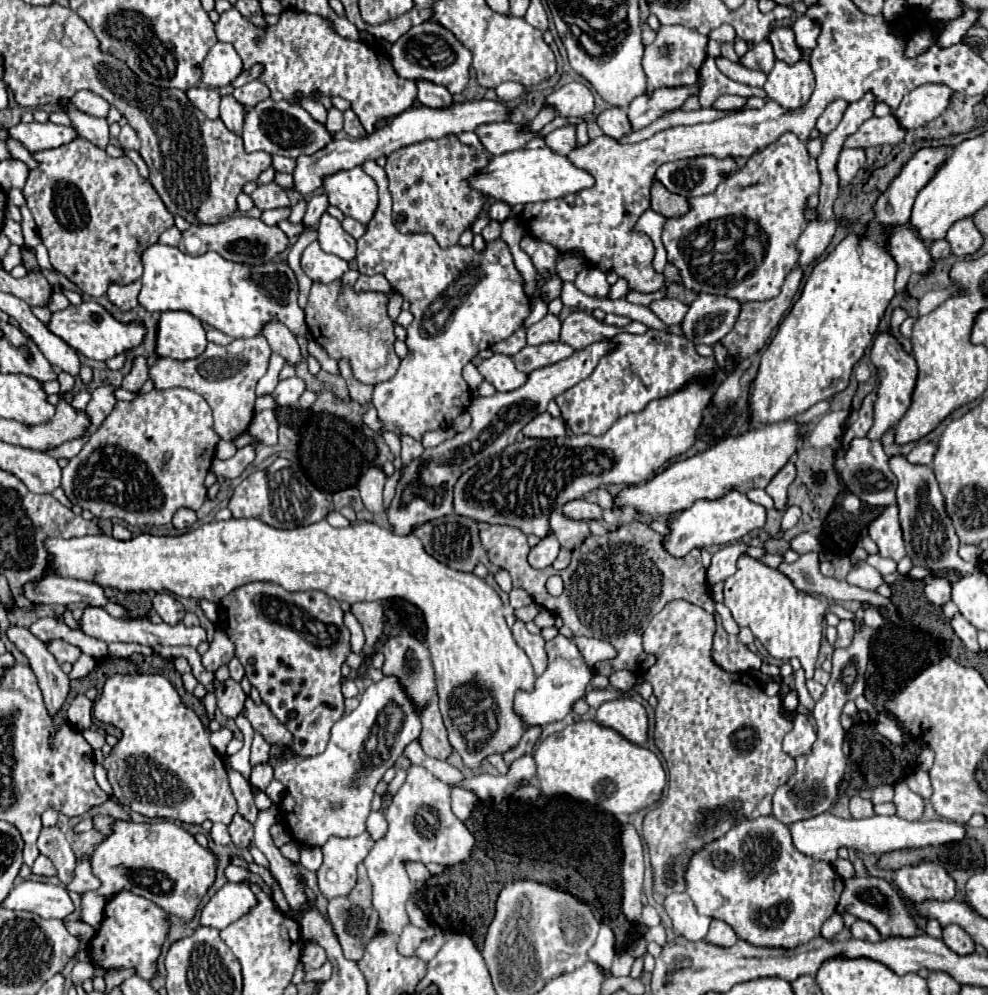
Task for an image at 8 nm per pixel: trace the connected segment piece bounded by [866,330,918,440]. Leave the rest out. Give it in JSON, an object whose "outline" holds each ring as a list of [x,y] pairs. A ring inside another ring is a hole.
{"outline":[[[886,330],[880,332],[874,340],[872,352],[870,352],[870,360],[872,364],[878,368],[878,374],[882,374],[880,382],[878,382],[878,392],[876,392],[876,402],[874,402],[874,412],[876,412],[876,422],[872,424],[870,432],[868,432],[868,440],[880,438],[882,432],[886,432],[888,428],[892,428],[908,410],[910,402],[912,402],[912,390],[916,384],[916,376],[918,376],[918,368],[916,368],[916,360],[912,354],[908,354],[902,344],[896,340],[896,336]]]}

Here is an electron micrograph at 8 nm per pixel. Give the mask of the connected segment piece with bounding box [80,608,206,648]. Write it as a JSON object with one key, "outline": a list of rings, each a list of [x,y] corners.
{"outline":[[[84,608],[84,616],[82,616],[82,632],[94,638],[100,638],[104,642],[138,642],[138,644],[148,644],[148,646],[192,646],[196,648],[200,642],[206,640],[206,632],[204,628],[196,626],[196,628],[188,628],[182,622],[168,626],[168,624],[152,624],[148,618],[142,620],[114,620],[108,612],[104,612],[102,608]]]}

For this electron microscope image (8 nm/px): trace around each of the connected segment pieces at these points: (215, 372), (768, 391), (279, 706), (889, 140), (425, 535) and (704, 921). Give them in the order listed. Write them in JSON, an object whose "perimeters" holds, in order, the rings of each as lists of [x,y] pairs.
{"perimeters":[[[[264,336],[254,338],[240,338],[230,342],[228,346],[208,344],[202,356],[194,360],[170,360],[160,358],[150,368],[150,378],[154,380],[154,388],[166,390],[174,386],[184,386],[188,390],[198,392],[212,408],[214,416],[214,430],[222,440],[234,440],[242,432],[248,430],[252,416],[254,416],[254,388],[256,382],[266,374],[268,360],[270,360],[270,346]]],[[[920,148],[900,168],[888,190],[872,204],[872,220],[864,236],[850,232],[812,270],[790,314],[780,322],[778,334],[762,354],[760,370],[750,394],[752,424],[776,424],[794,418],[820,400],[828,400],[848,386],[854,364],[872,342],[880,318],[894,298],[896,262],[888,254],[888,228],[908,226],[916,194],[944,164],[950,148]]],[[[250,582],[222,598],[218,606],[218,622],[226,636],[236,646],[236,658],[246,670],[246,678],[260,692],[272,714],[282,726],[292,732],[292,748],[300,756],[316,756],[326,750],[326,736],[334,720],[344,716],[344,696],[340,692],[342,664],[346,662],[350,648],[350,632],[344,626],[344,612],[340,602],[320,590],[308,592],[286,592],[278,584]]],[[[884,116],[884,118],[870,118],[866,120],[858,132],[846,138],[844,148],[870,148],[870,146],[880,146],[880,144],[898,144],[906,136],[906,130],[900,128],[898,120],[894,116]]],[[[458,514],[442,516],[438,520],[432,520],[430,524],[422,524],[422,528],[416,528],[414,536],[420,538],[420,542],[424,544],[424,550],[432,558],[436,558],[438,562],[442,562],[454,570],[472,572],[476,568],[476,564],[488,564],[488,556],[480,544],[480,536],[478,536],[478,524],[466,516],[458,516]]],[[[686,892],[668,894],[664,900],[664,910],[672,920],[676,934],[688,940],[702,940],[706,936],[712,918],[700,916]]]]}

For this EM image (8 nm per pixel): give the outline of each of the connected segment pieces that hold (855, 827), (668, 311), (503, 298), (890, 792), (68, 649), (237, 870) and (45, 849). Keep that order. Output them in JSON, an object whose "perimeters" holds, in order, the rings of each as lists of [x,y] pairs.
{"perimeters":[[[[824,812],[822,816],[814,816],[810,820],[800,820],[798,824],[790,826],[794,846],[804,852],[810,858],[832,862],[836,860],[836,852],[840,846],[854,848],[862,854],[886,854],[894,850],[904,848],[924,848],[924,846],[942,846],[952,842],[962,842],[966,838],[966,826],[950,822],[950,820],[932,820],[932,822],[910,822],[900,816],[870,816],[864,820],[844,820],[838,816],[832,816],[830,812]]],[[[660,298],[660,300],[652,300],[648,306],[666,326],[672,324],[680,324],[682,316],[686,316],[686,304],[682,304],[680,300],[674,298]]],[[[366,160],[362,164],[364,172],[372,176],[378,184],[378,210],[374,218],[366,226],[366,236],[358,240],[356,262],[360,274],[384,274],[394,288],[402,288],[404,298],[410,302],[410,312],[414,314],[414,322],[408,326],[406,346],[408,356],[402,360],[398,374],[394,380],[382,382],[374,388],[372,404],[380,408],[380,420],[388,430],[394,430],[398,436],[408,434],[416,440],[422,438],[428,430],[446,428],[454,422],[454,418],[470,406],[470,390],[466,380],[462,378],[462,368],[484,348],[494,346],[500,340],[512,336],[524,320],[532,312],[532,300],[524,292],[522,274],[516,270],[508,244],[504,240],[494,240],[486,244],[486,250],[476,252],[472,246],[448,246],[440,248],[432,234],[402,234],[396,230],[392,222],[392,198],[388,192],[388,178],[384,168],[380,168],[374,160]]],[[[884,784],[872,790],[872,804],[884,804],[884,802],[892,802],[894,798],[894,788]]],[[[52,640],[52,642],[48,644],[48,650],[54,654],[54,658],[56,658],[60,664],[64,664],[64,662],[74,664],[74,662],[80,658],[80,654],[82,654],[78,646],[72,646],[72,644],[64,642],[64,640]]],[[[228,866],[226,868],[226,876],[228,876],[228,880],[230,882],[244,882],[244,880],[248,880],[248,882],[252,882],[252,884],[256,884],[258,888],[262,888],[266,894],[268,894],[268,898],[272,900],[272,888],[258,876],[258,874],[254,874],[254,872],[250,872],[248,868],[242,868],[242,866]]],[[[50,826],[50,828],[42,828],[40,836],[38,836],[38,850],[48,856],[52,860],[52,864],[56,866],[58,870],[58,878],[60,882],[68,884],[74,876],[74,866],[76,866],[76,856],[64,836],[64,832],[56,826]]]]}

